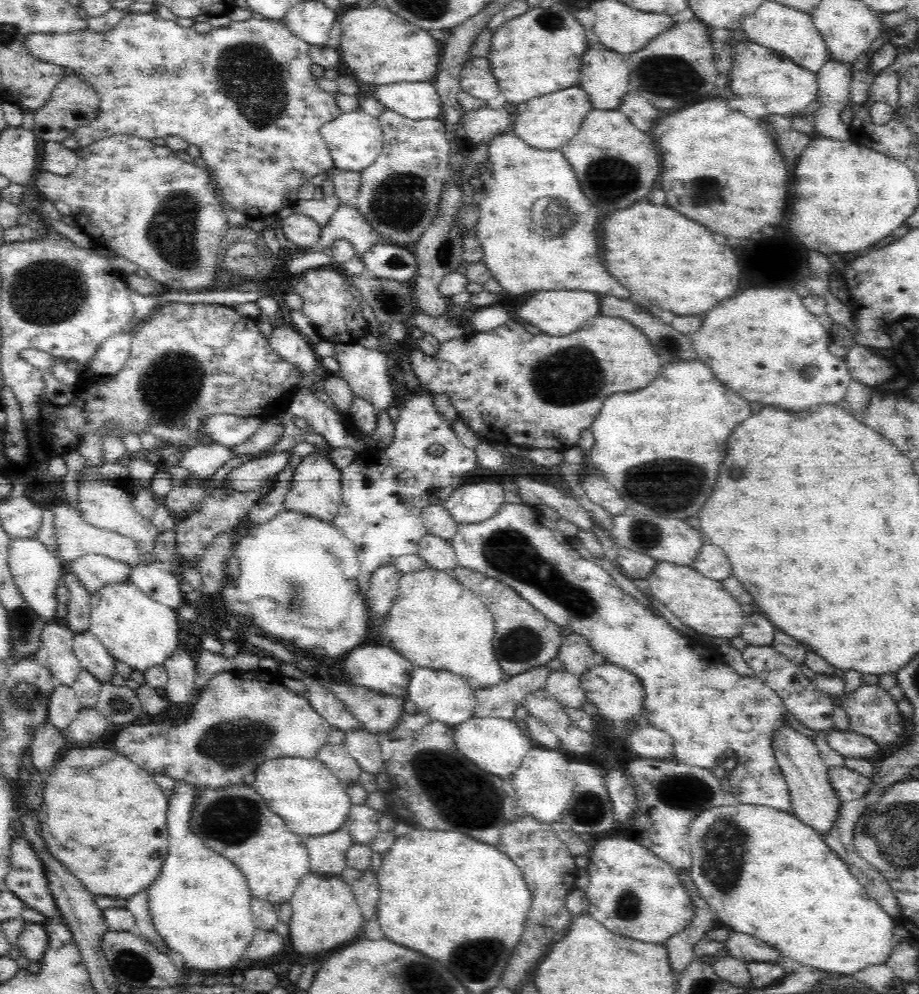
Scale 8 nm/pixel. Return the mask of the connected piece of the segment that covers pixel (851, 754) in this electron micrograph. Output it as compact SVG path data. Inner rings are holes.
M836 731L826 736L827 746L845 758L866 758L879 752L879 744L857 732Z

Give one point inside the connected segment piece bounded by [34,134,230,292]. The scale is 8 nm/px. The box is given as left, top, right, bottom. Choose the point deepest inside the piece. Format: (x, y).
(131, 196)

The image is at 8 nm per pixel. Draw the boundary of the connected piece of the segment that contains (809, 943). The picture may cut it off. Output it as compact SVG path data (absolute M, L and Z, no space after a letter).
M740 803L710 808L696 816L687 832L693 858L691 878L700 897L715 911L717 920L732 931L763 940L792 960L840 975L852 975L868 964L884 964L892 954L896 937L894 918L862 894L864 888L822 838L823 834L790 811Z

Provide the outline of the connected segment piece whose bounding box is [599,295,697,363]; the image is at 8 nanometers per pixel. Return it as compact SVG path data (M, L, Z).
M601 295L599 300L599 314L602 316L622 316L636 328L640 328L648 340L652 342L652 348L662 358L664 363L675 363L688 360L696 360L697 352L694 350L689 335L682 334L672 325L667 325L652 316L642 312L634 302L618 300L614 296Z

